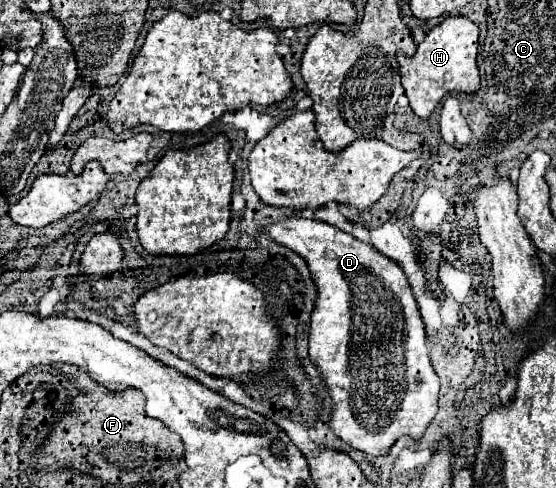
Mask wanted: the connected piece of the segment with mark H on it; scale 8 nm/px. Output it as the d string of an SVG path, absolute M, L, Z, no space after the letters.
M447 17L441 25L433 27L423 43L417 47L413 57L399 53L399 73L403 79L405 95L413 113L421 119L429 119L439 101L449 93L473 95L479 91L479 69L477 69L477 47L479 29L467 17Z

